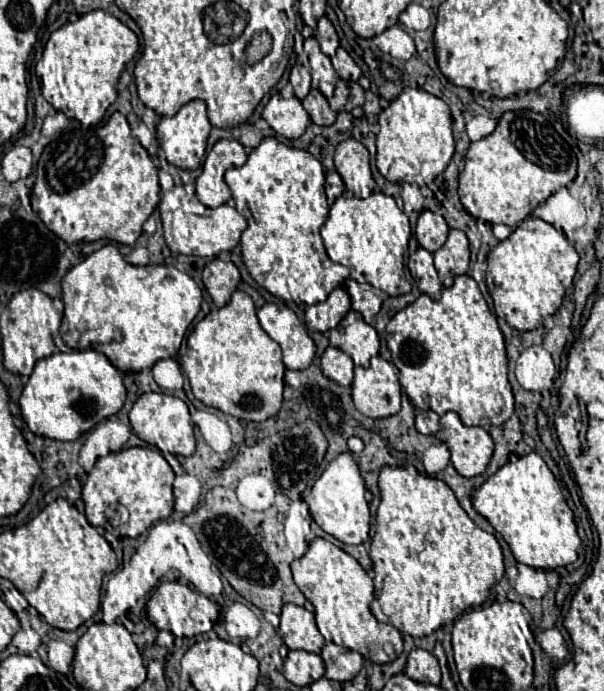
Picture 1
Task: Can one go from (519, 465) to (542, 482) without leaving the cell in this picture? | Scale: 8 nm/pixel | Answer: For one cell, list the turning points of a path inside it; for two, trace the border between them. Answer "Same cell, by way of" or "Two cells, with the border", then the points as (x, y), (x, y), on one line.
Same cell, by way of (534, 483)

